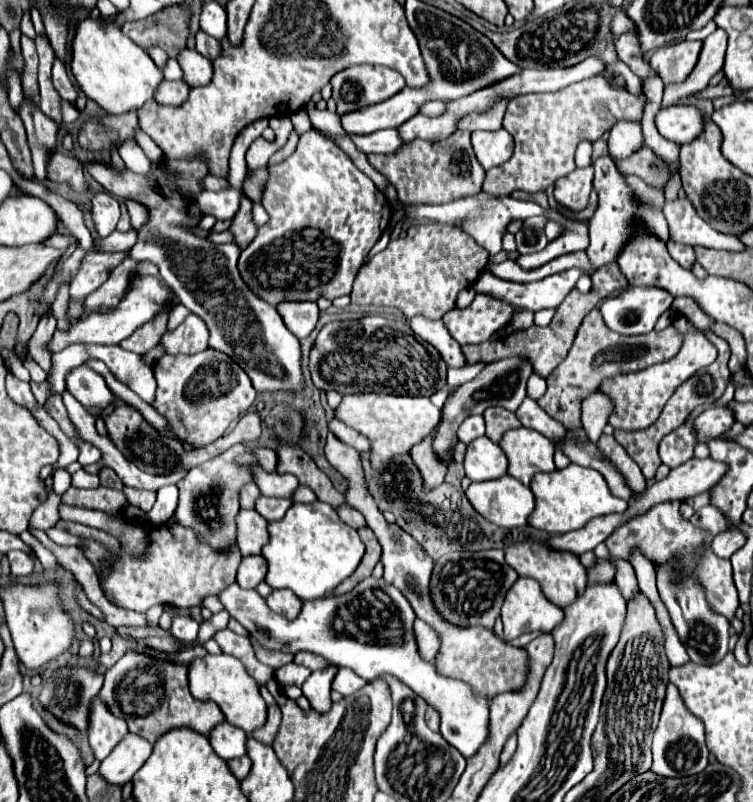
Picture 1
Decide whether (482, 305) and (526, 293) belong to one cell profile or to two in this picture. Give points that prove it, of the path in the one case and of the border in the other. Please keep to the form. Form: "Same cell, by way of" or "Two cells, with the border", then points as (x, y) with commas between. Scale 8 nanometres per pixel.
Two cells, with the border (476, 295), (490, 296), (496, 298), (497, 300), (509, 303), (511, 306), (517, 307), (519, 310)

